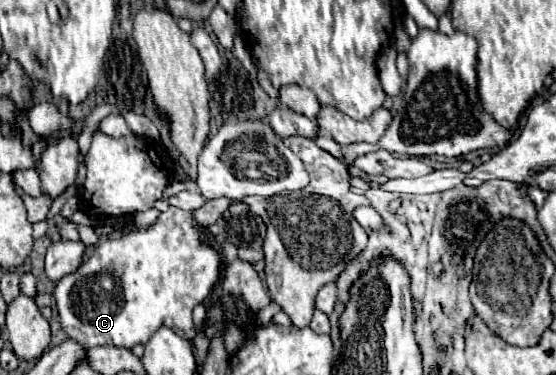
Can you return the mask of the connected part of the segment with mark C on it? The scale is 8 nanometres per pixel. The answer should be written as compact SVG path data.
M169 206L169 210L161 212L159 220L147 230L129 232L127 236L101 242L77 272L55 282L53 296L57 300L61 326L69 338L89 348L105 344L133 348L135 344L145 344L161 326L167 326L179 336L193 340L195 334L191 312L195 304L203 302L209 296L211 288L219 280L219 266L219 252L199 240L199 234L193 228L193 216L185 210Z

